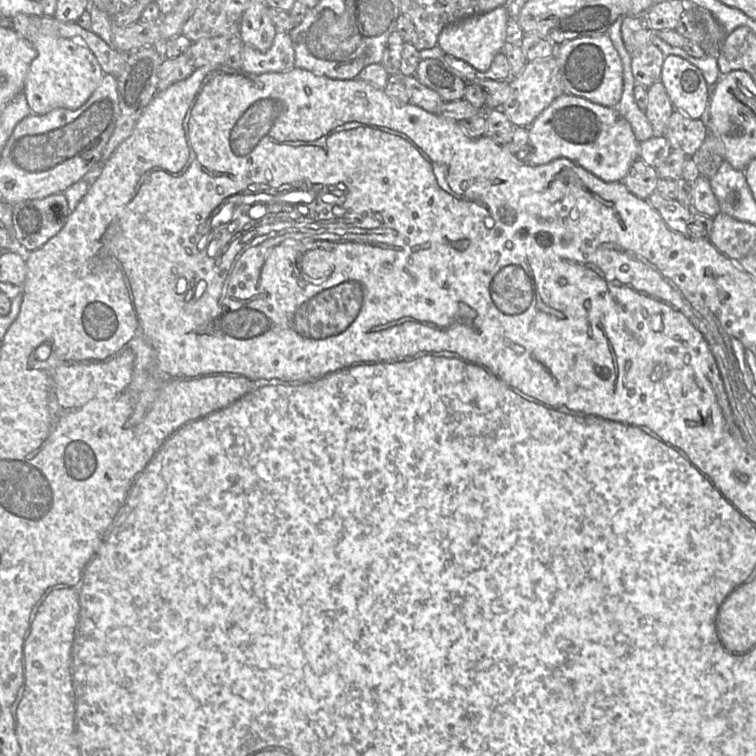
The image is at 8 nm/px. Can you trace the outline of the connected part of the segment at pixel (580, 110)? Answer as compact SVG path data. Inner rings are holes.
M563 93L557 97L529 127L531 144L530 165L547 164L558 158L566 158L583 167L604 182L621 182L633 163L640 159L640 143L629 122L616 110L591 102L580 96Z

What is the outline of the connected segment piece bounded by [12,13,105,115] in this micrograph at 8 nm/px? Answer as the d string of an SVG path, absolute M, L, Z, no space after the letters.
M19 13L12 19L12 29L27 39L37 51L23 89L32 114L44 115L56 108L76 110L81 107L99 87L105 75L95 55L83 43L40 32L29 15Z

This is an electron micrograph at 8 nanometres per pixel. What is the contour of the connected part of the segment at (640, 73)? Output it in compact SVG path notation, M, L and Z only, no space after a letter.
M651 44L638 56L632 57L632 72L636 84L649 88L661 82L661 72L665 55L658 47Z

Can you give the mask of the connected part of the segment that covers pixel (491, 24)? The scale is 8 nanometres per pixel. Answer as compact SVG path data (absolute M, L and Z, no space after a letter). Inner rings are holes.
M506 5L489 12L473 15L446 26L438 37L437 45L448 55L469 63L479 71L487 71L496 54L506 43L509 12Z

